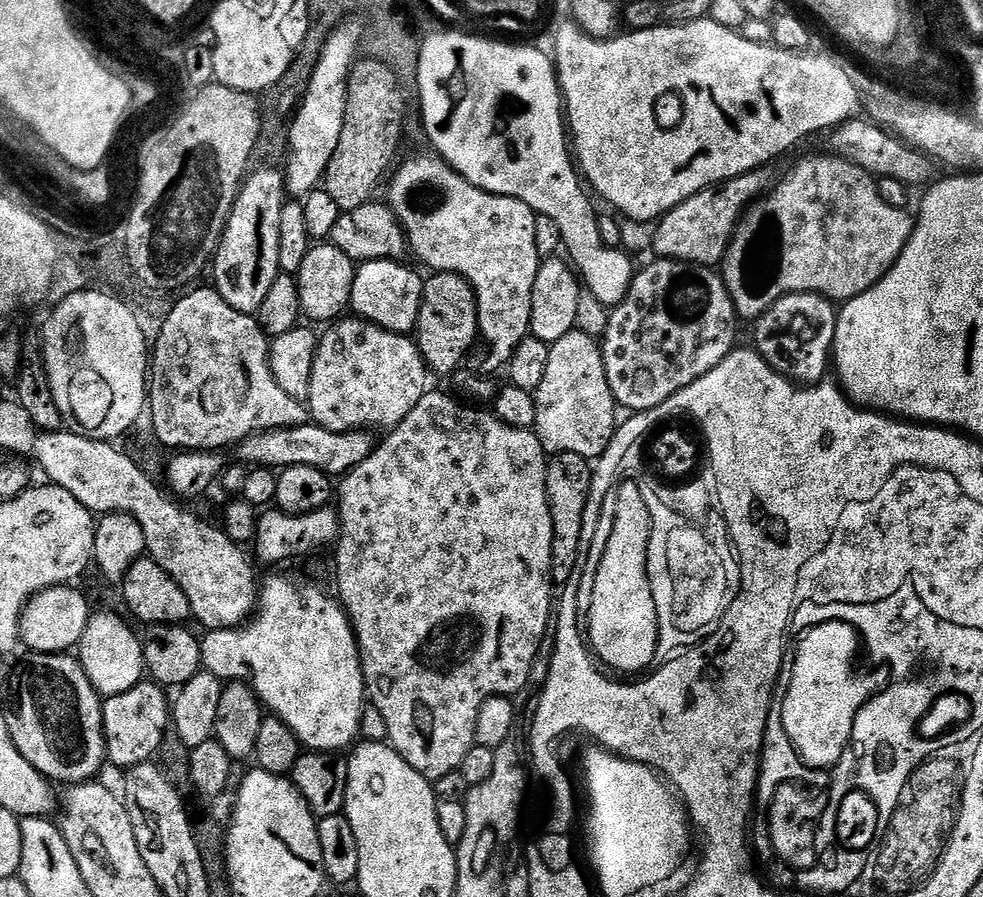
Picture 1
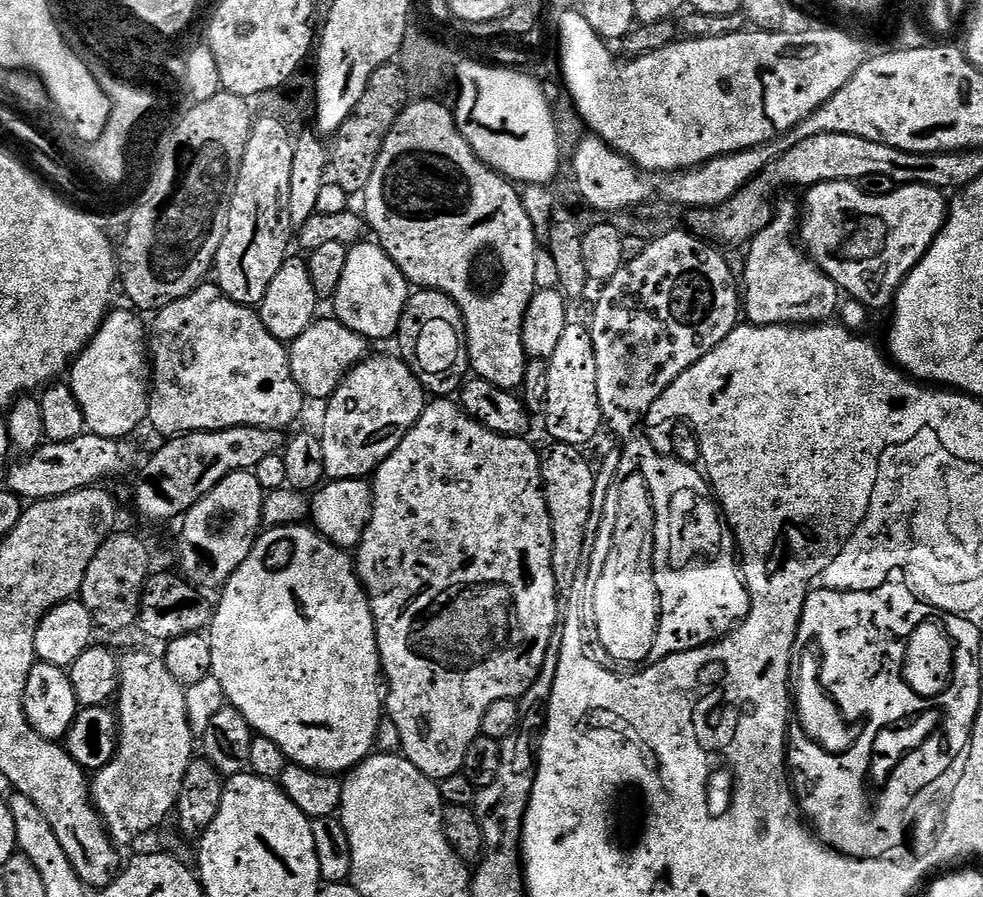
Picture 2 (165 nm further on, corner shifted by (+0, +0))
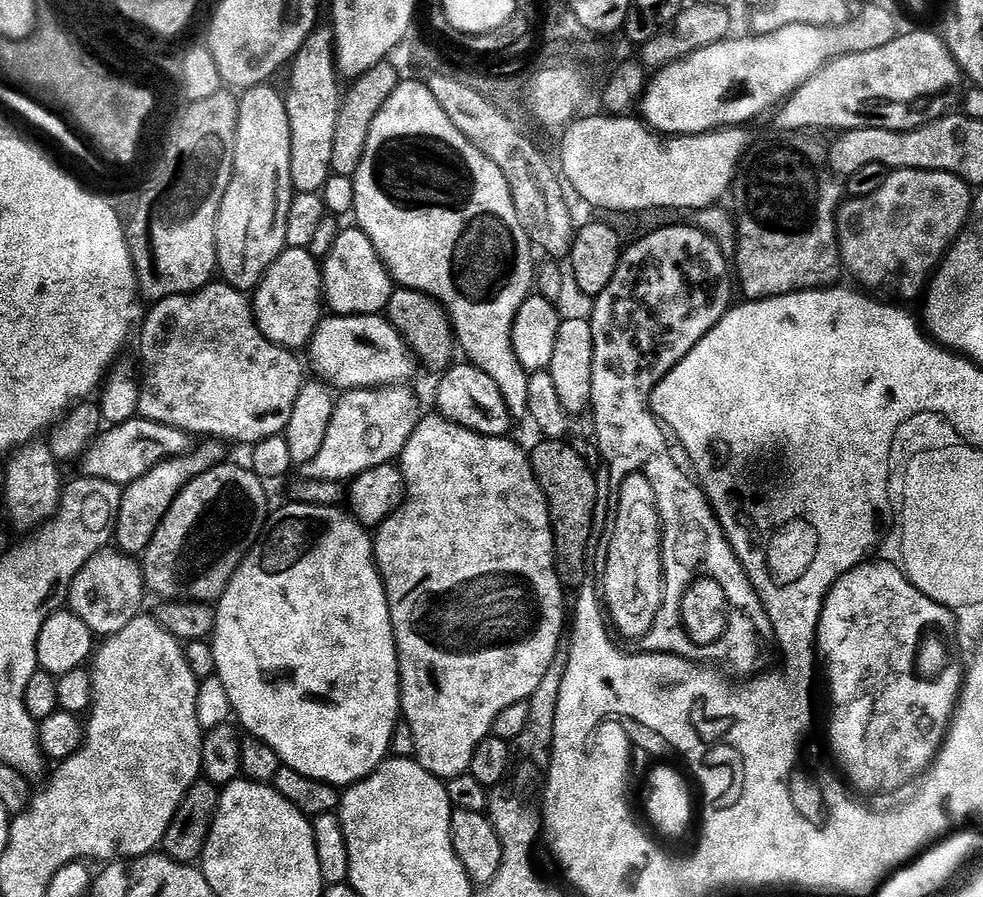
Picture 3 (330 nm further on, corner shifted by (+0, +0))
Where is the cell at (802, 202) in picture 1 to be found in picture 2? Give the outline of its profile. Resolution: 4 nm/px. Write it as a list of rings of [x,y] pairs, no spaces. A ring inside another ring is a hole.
[[[850,180],[816,184],[803,196],[802,219],[798,224],[798,240],[803,251],[840,287],[845,297],[858,301],[868,310],[884,308],[887,304],[889,307],[895,301],[896,292],[910,270],[918,266],[926,250],[930,250],[934,238],[938,238],[948,217],[950,203],[949,197],[934,186],[902,184],[890,194],[875,196],[866,194],[859,183]]]

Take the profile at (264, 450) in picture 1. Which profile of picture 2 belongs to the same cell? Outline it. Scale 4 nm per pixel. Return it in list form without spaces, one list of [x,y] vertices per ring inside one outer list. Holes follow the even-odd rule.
[[[227,428],[221,432],[188,432],[184,436],[171,437],[167,442],[161,443],[164,445],[145,462],[144,469],[136,480],[136,508],[140,511],[141,518],[160,524],[163,520],[175,521],[183,517],[202,497],[210,494],[210,490],[214,490],[214,486],[218,486],[218,482],[222,482],[226,474],[255,470],[264,456],[277,455],[282,448],[280,436],[279,431],[271,428]]]

